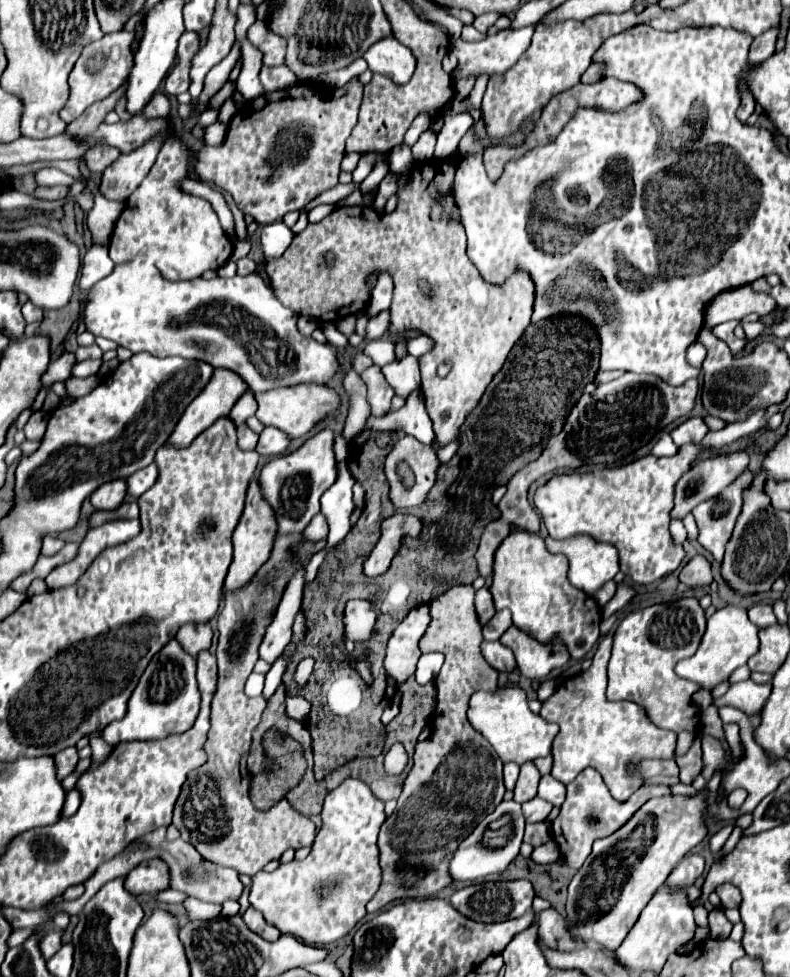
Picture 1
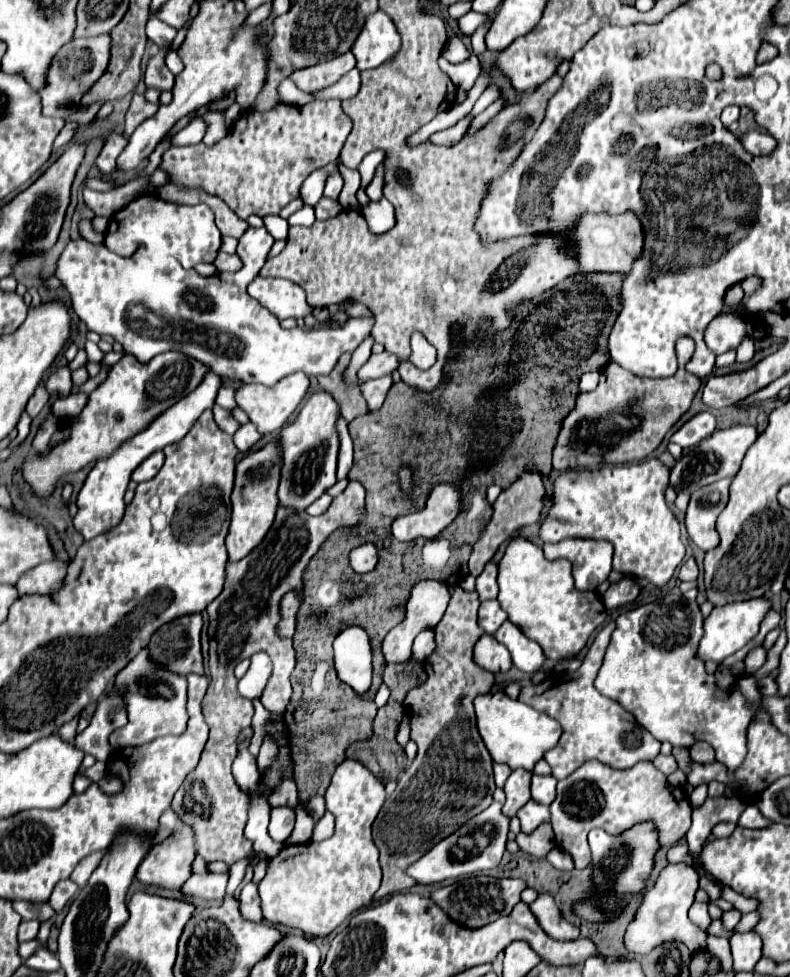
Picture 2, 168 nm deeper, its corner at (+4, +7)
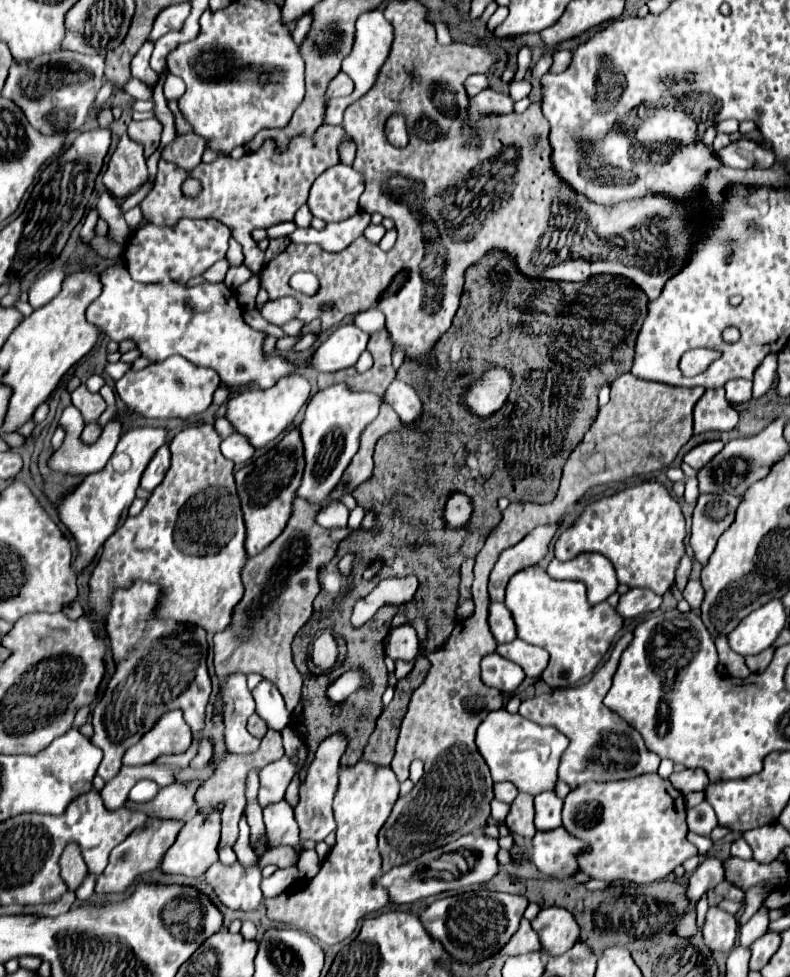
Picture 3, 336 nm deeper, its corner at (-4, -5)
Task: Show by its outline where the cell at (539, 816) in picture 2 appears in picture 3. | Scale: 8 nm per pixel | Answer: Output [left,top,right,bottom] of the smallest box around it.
[530,827,586,877]

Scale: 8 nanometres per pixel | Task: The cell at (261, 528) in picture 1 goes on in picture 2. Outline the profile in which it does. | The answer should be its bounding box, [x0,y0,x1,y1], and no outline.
[226,439,282,561]

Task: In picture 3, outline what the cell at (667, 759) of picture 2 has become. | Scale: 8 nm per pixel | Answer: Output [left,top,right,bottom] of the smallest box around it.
[670,769,708,795]

